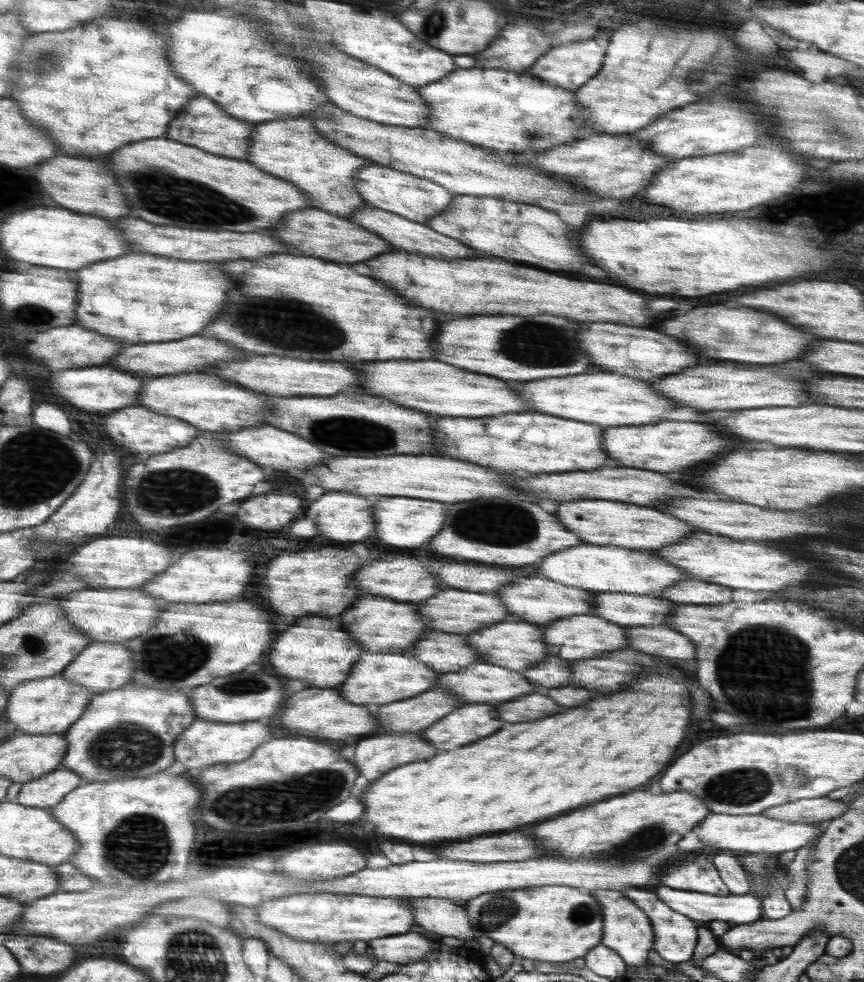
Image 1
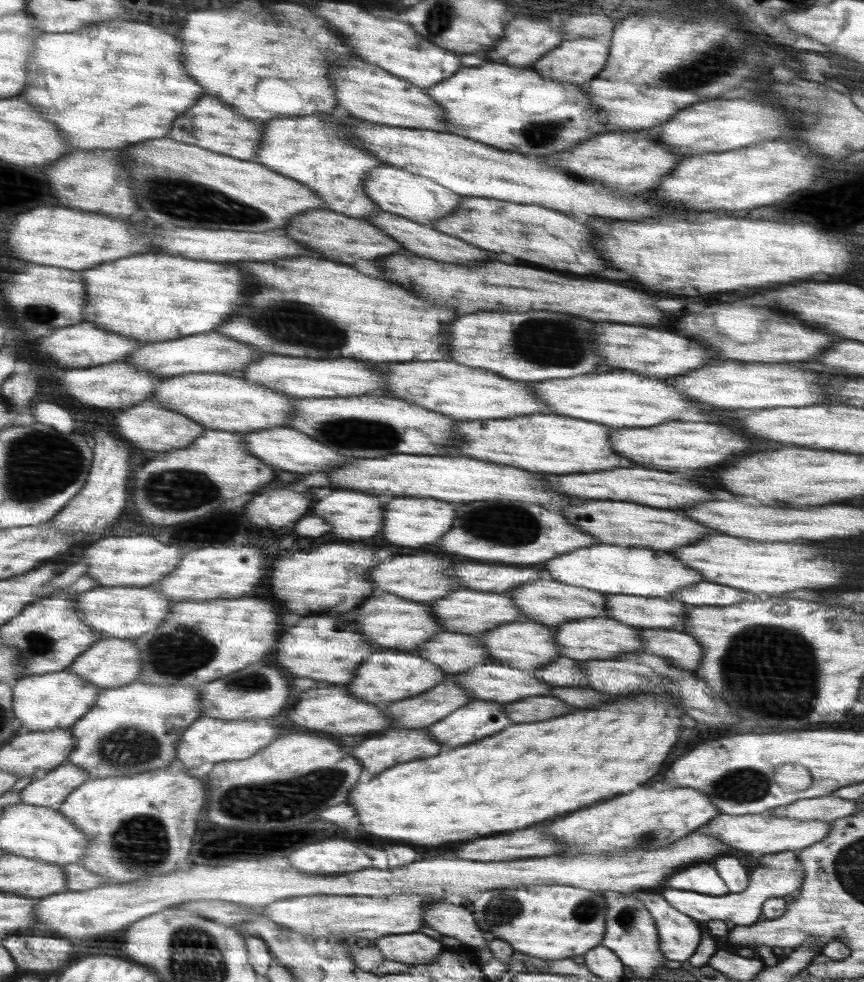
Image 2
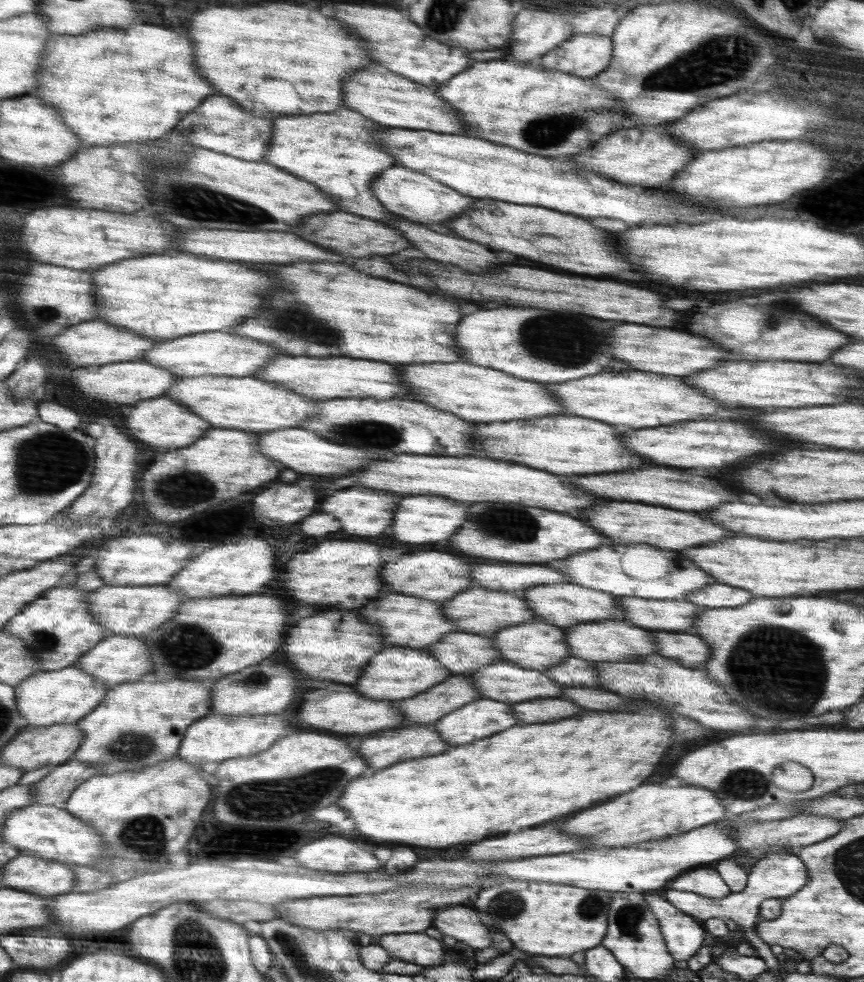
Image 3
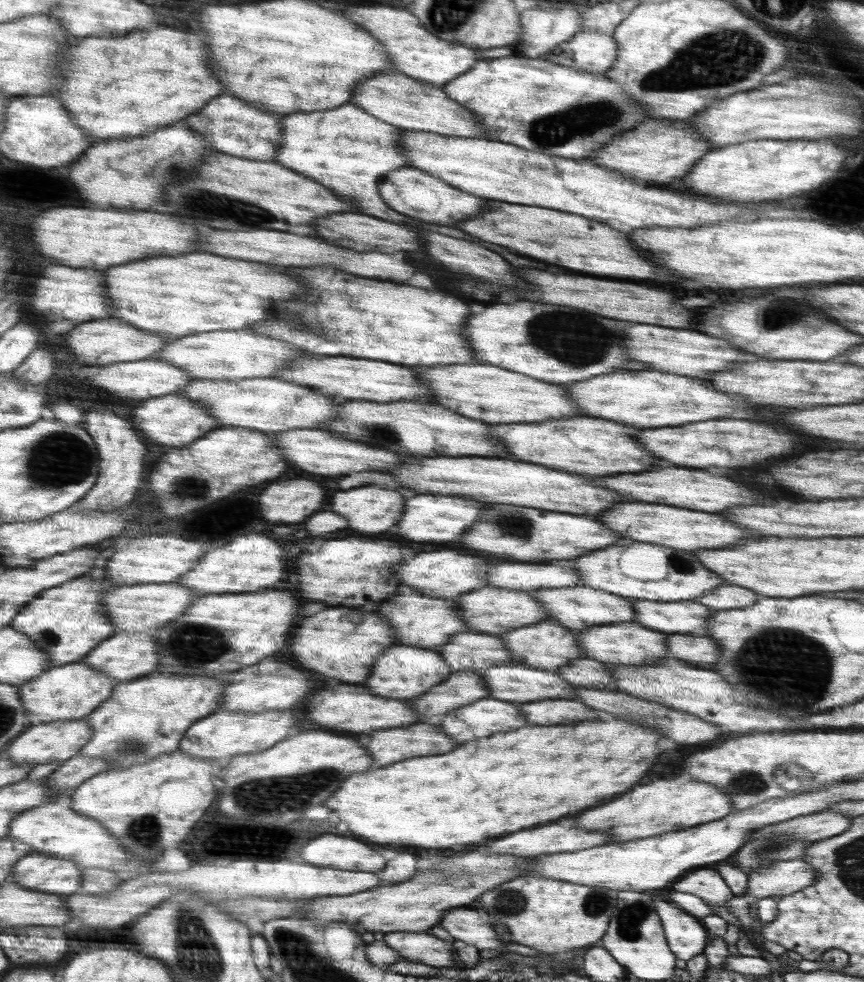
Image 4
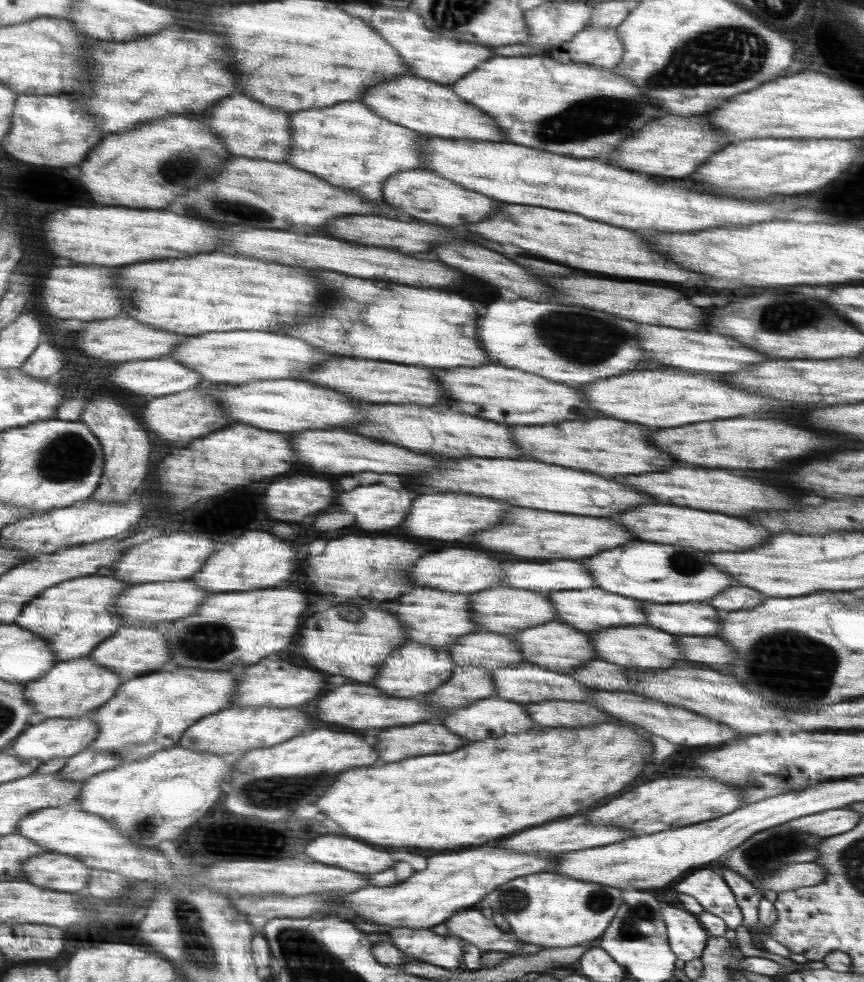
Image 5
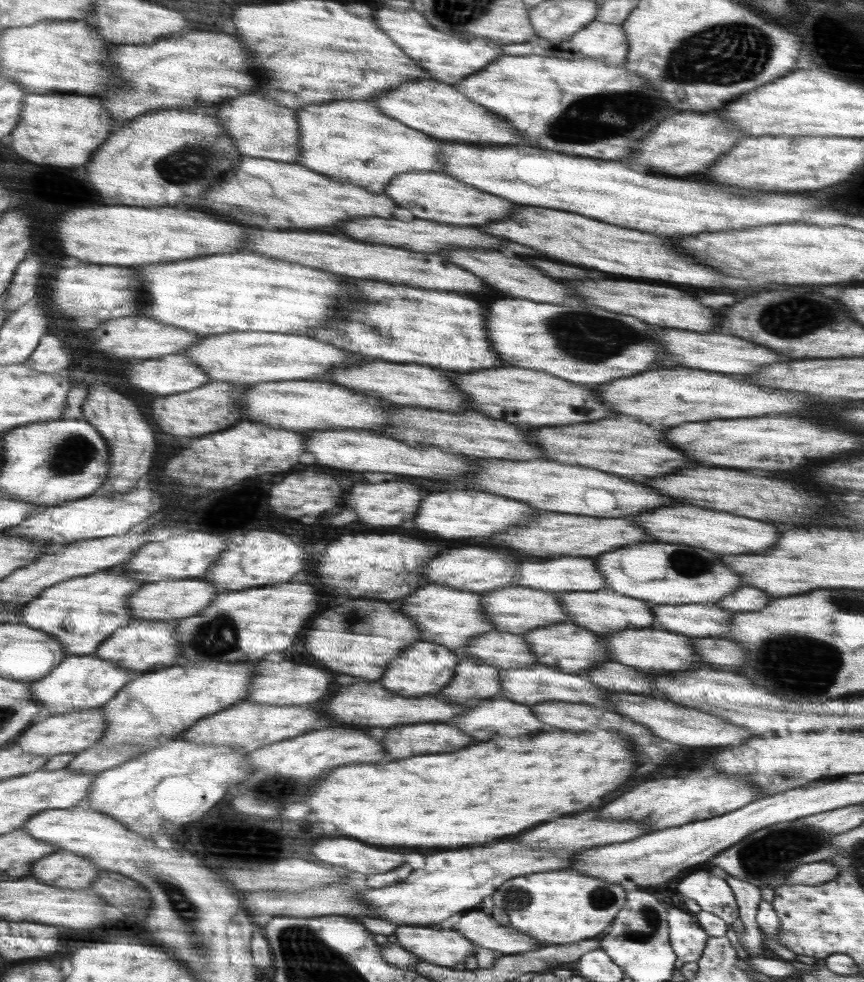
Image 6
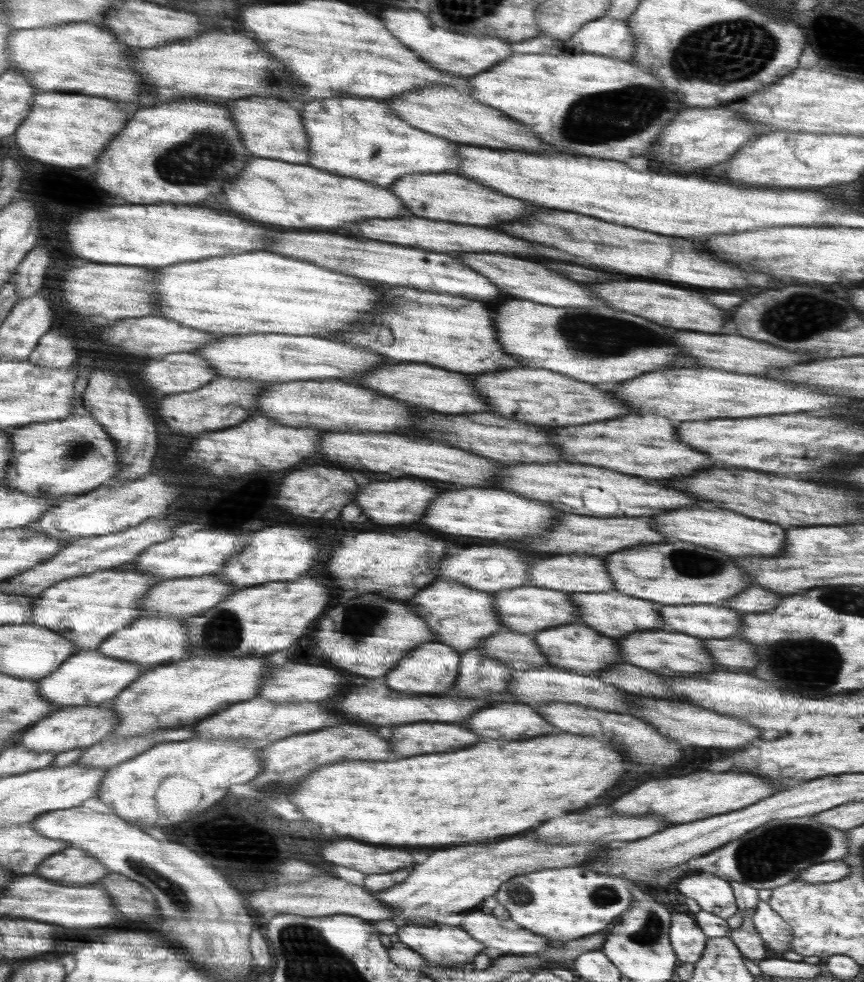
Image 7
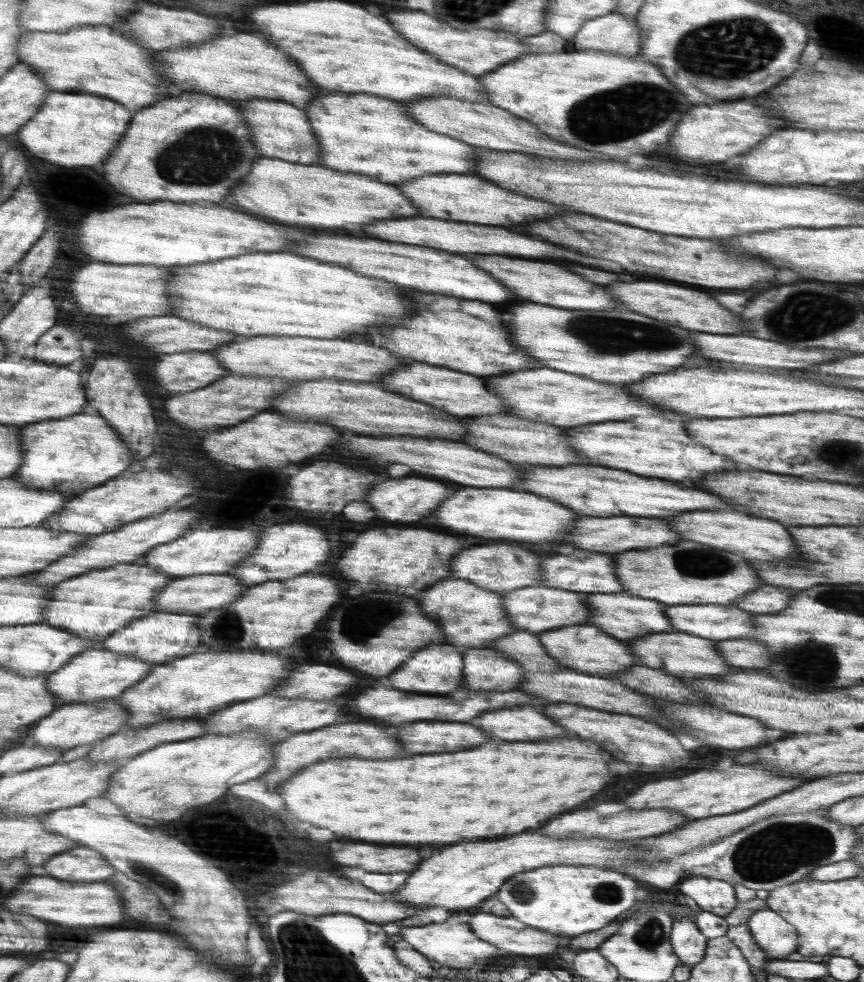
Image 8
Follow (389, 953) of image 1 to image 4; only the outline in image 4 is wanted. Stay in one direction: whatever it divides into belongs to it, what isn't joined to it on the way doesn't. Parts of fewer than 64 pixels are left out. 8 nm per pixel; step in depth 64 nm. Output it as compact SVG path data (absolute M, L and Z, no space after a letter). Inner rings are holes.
M390 932L384 936L388 946L394 946L402 958L432 966L452 966L454 964L454 942L440 940L426 932Z

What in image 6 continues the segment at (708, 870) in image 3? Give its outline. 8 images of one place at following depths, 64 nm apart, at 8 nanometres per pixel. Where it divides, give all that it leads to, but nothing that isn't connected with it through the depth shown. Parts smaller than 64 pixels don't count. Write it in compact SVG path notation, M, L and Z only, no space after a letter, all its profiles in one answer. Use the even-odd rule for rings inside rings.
M694 872L678 884L678 892L695 900L700 909L712 912L732 926L740 915L734 893L724 878L712 872Z

